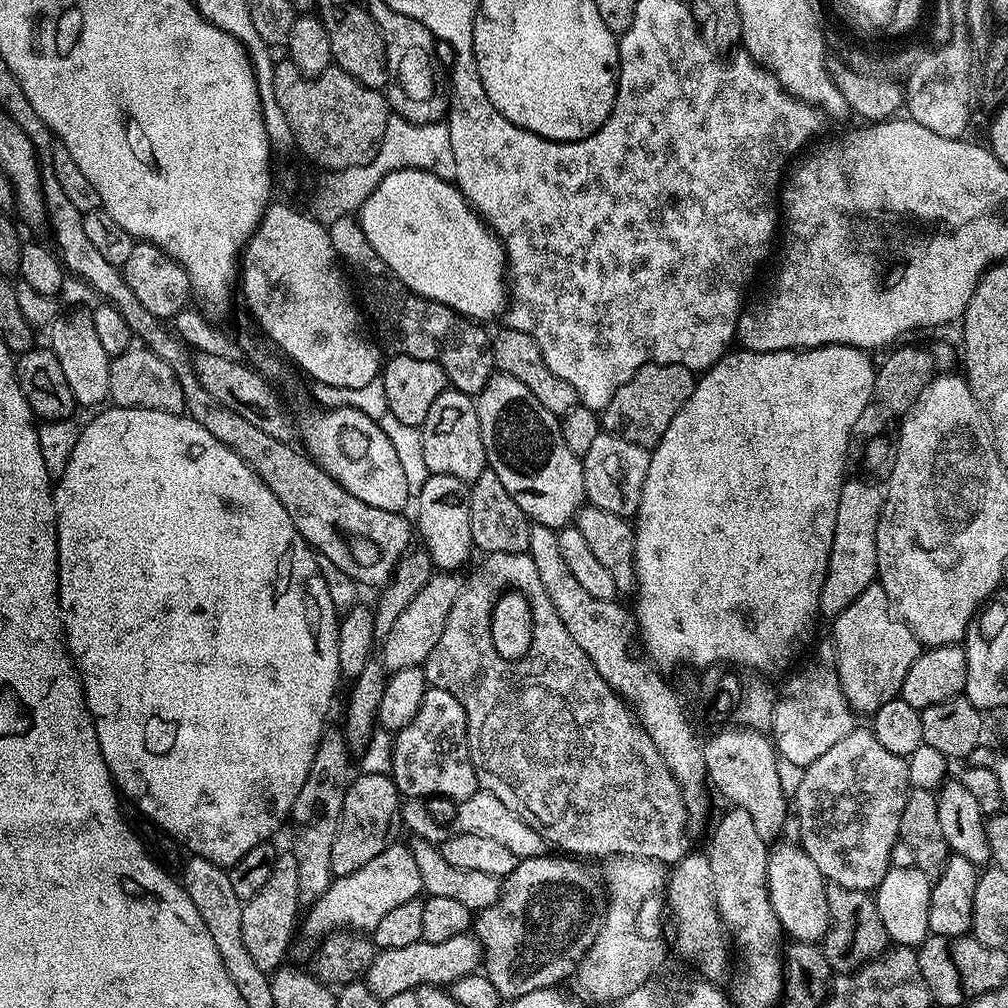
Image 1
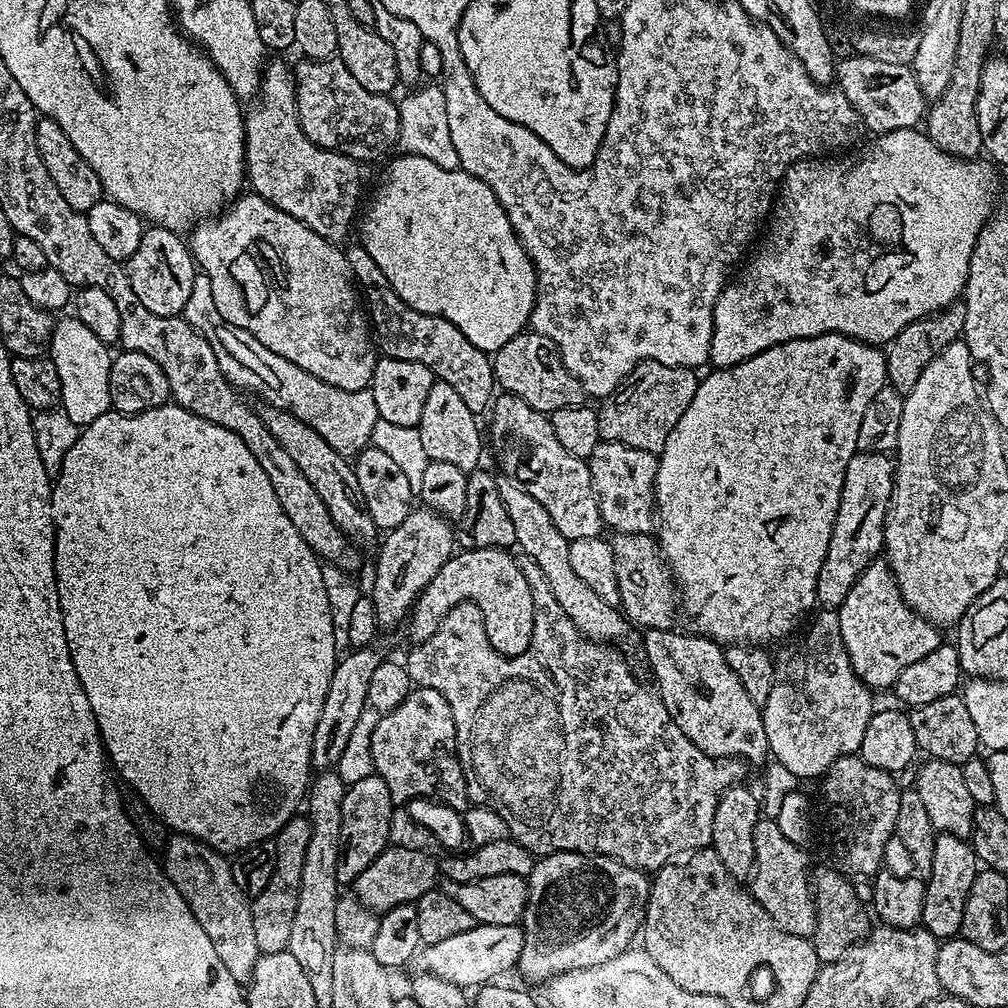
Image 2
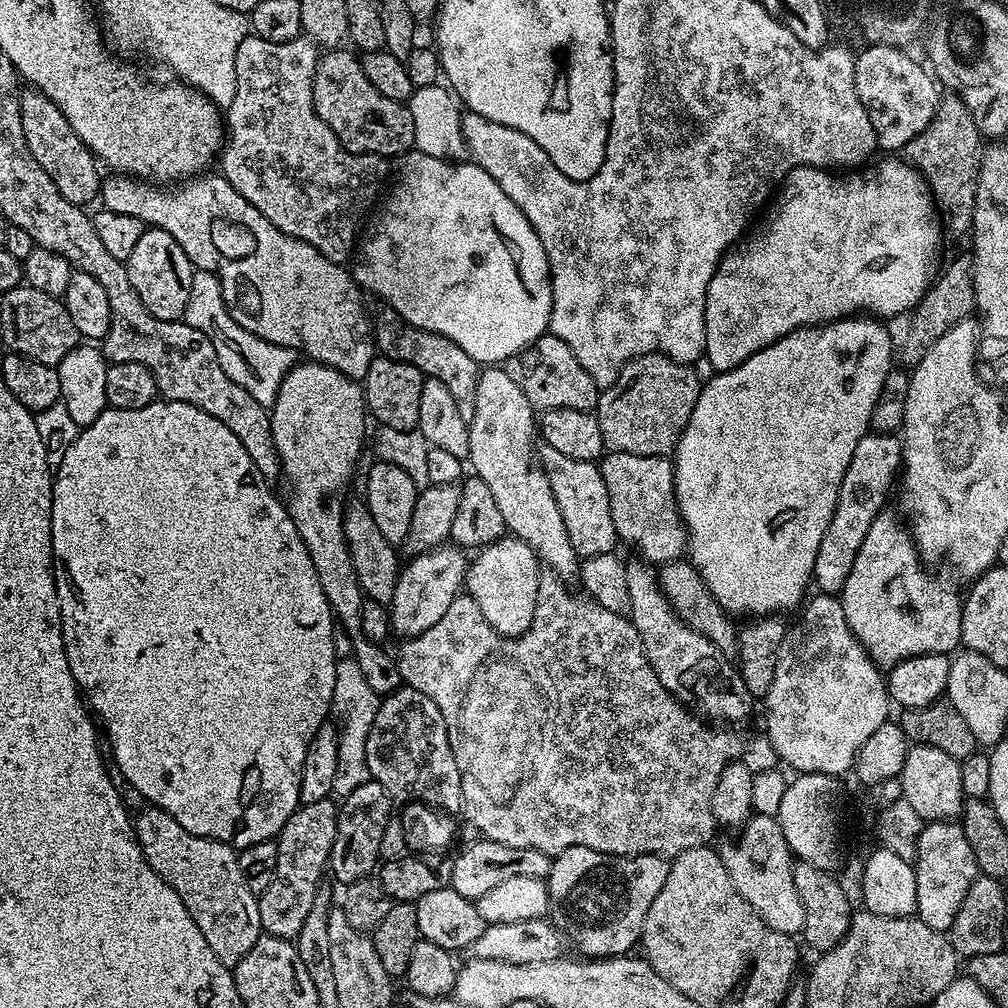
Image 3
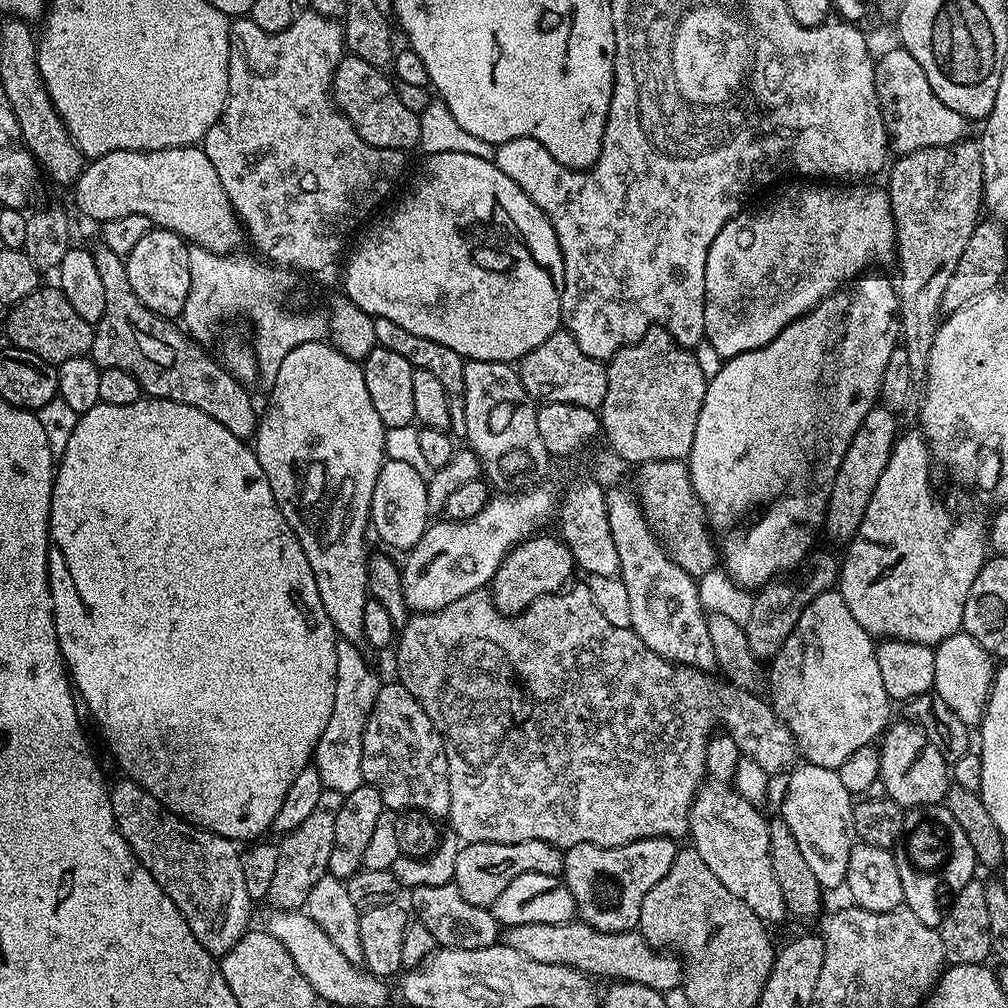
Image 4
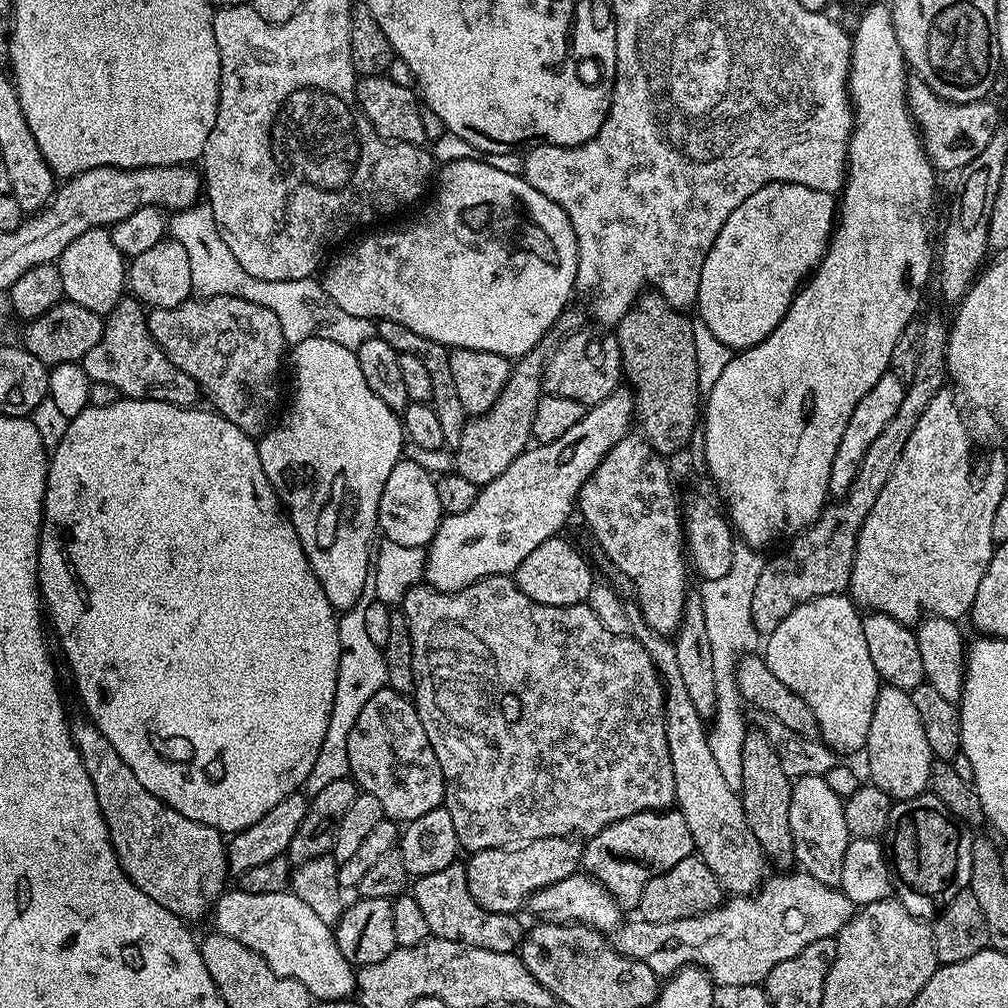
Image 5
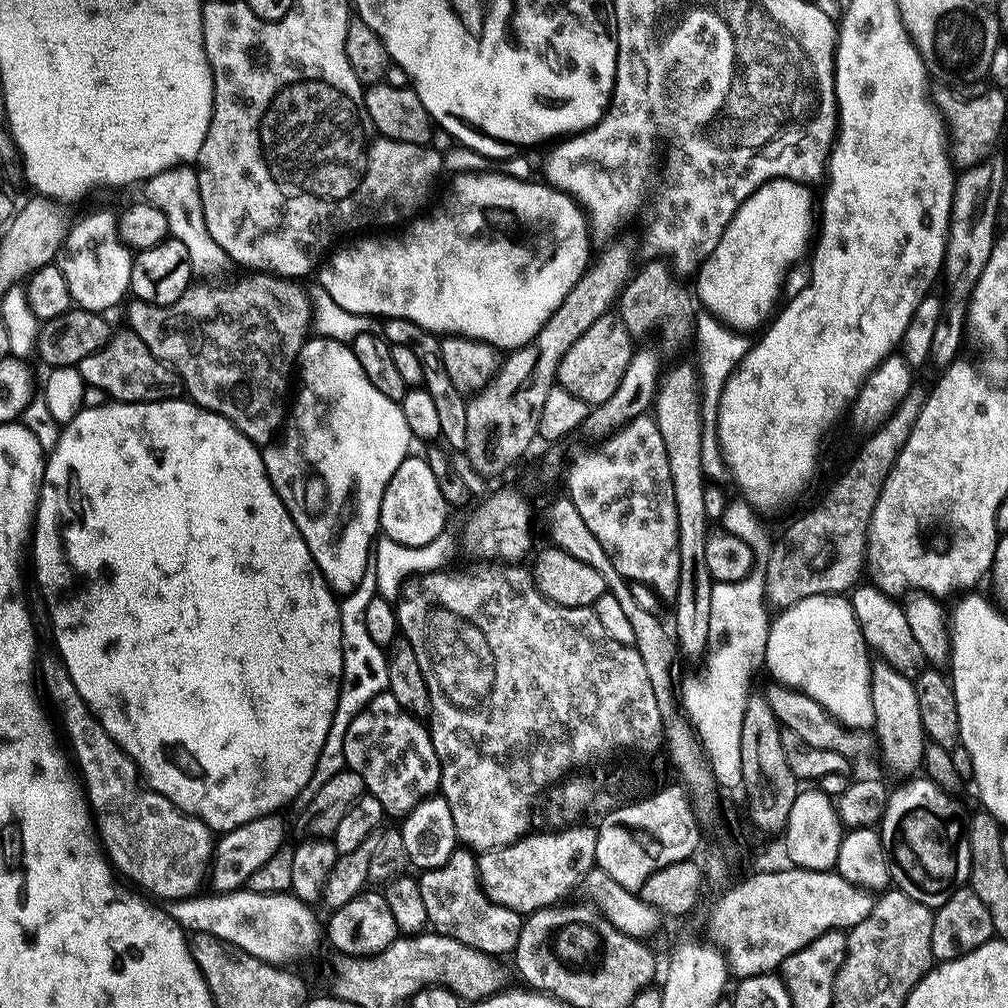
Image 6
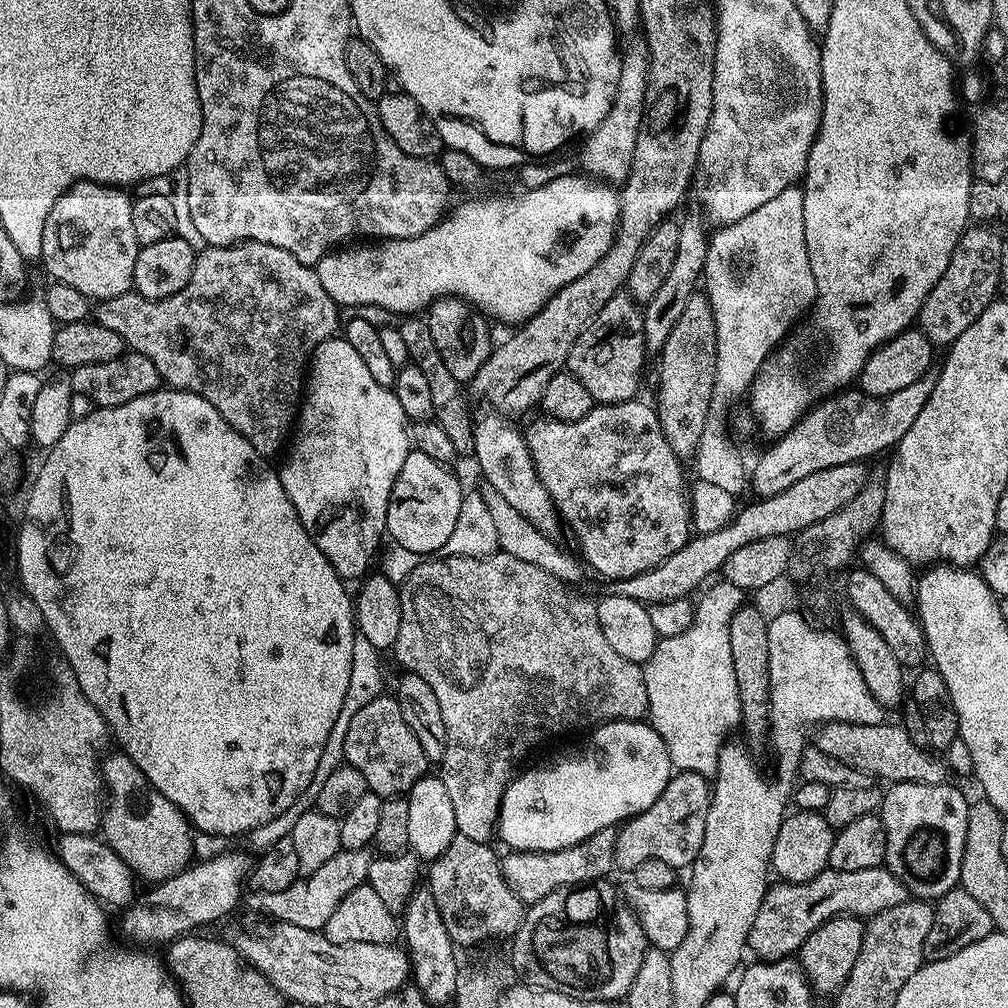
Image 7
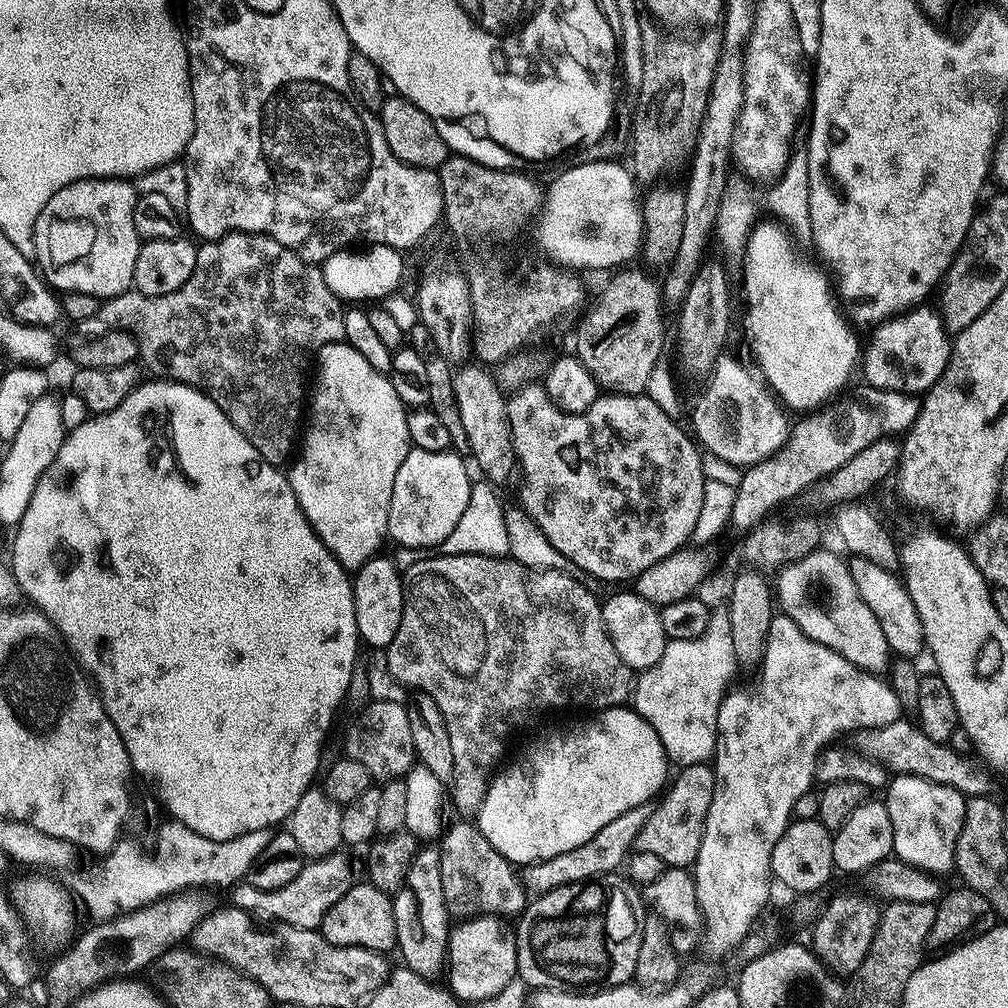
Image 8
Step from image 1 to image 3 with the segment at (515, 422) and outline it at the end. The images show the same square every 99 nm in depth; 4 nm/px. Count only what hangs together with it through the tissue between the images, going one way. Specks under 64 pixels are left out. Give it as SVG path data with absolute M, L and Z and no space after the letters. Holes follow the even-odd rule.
M546 443L539 445L538 463L548 475L550 490L554 490L558 510L562 510L562 522L566 522L566 534L570 534L576 555L583 558L613 551L617 547L618 537L610 518L606 482L602 482L599 467L590 460L566 458L566 454L558 454L554 446Z

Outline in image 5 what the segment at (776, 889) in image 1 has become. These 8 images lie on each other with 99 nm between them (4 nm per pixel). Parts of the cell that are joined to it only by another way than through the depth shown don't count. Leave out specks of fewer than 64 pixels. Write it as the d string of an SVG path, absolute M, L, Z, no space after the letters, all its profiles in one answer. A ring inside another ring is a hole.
M627 603L627 617L630 620L631 635L650 654L656 671L664 686L664 733L671 758L672 773L676 783L675 807L686 818L690 826L690 838L695 855L710 866L720 879L720 886L732 896L746 896L755 893L765 879L766 857L754 838L754 830L746 822L742 802L737 789L731 788L714 762L714 750L710 750L705 717L694 710L694 702L686 694L682 673L678 670L678 654L675 643L650 629L642 618L638 604Z

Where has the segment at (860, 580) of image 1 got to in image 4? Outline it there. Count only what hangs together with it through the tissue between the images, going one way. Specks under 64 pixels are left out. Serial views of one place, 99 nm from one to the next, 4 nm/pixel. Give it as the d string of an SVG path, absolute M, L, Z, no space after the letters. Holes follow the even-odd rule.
M883 406L871 408L866 418L862 418L862 426L858 426L846 450L846 458L842 458L842 466L838 466L834 486L828 495L828 507L824 509L822 528L825 533L828 531L830 539L847 542L852 539L858 526L862 526L862 514L866 514L866 506L870 506L878 478L882 478L882 470L886 470L886 462L890 462L892 448L896 445L896 420L897 413Z

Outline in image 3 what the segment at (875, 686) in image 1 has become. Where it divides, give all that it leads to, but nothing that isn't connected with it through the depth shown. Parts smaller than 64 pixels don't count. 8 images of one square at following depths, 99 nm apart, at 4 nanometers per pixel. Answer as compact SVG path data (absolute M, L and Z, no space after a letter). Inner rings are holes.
M885 510L870 522L870 530L866 530L866 538L858 546L854 566L850 566L850 578L846 578L844 591L838 596L850 630L881 670L922 654L952 654L962 644L961 593L951 592L924 569L927 567L916 551L912 533L897 516Z

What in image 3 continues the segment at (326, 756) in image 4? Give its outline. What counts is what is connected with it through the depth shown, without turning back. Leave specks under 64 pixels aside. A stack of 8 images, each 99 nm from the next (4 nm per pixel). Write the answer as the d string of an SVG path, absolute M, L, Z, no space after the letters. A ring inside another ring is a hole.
M341 657L335 668L335 684L333 703L335 705L346 704L342 712L342 726L339 725L338 734L338 763L334 782L333 793L340 798L348 796L351 790L356 789L362 782L368 780L368 767L366 766L366 738L369 736L370 726L377 717L378 706L381 697L370 689L362 670L353 657Z

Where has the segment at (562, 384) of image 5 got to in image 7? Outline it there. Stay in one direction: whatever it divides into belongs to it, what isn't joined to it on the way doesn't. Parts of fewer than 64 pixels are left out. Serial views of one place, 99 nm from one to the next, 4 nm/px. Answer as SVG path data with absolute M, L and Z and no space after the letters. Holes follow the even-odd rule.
M617 294L602 306L596 323L580 335L570 350L566 368L580 379L586 390L590 390L590 398L596 404L621 404L637 399L644 356L644 313L631 296Z

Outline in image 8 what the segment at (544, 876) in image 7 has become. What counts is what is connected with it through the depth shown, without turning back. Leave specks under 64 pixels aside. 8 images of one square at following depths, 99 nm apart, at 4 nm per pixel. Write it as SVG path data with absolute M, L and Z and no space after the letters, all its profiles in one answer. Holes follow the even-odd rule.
M651 803L634 806L634 810L626 810L626 814L618 814L618 818L614 818L614 822L602 826L602 830L598 830L598 834L594 834L594 838L590 838L590 842L582 842L582 846L578 846L566 854L558 854L549 860L540 860L536 864L527 865L522 872L525 889L529 893L539 894L567 884L583 884L589 880L615 873L619 869L616 867L619 864L621 867L625 863L626 857L633 851L638 834L646 826L653 809Z

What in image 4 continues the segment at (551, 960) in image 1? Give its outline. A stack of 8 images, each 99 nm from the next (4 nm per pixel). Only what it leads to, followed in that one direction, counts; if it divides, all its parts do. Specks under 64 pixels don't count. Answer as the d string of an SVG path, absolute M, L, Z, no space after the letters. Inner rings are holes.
M665 836L646 838L638 842L630 842L626 846L603 848L593 844L579 844L564 852L564 885L574 894L576 899L576 916L594 930L603 932L631 932L639 925L642 898L650 894L650 890L662 878L666 878L666 870L674 862L678 851L677 841L668 840Z

